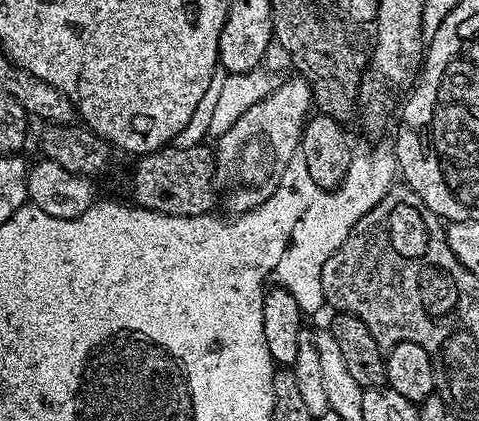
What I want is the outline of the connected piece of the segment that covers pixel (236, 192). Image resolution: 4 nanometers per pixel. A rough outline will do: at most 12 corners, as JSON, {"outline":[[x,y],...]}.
{"outline":[[300,76],[251,104],[215,145],[234,211],[279,188],[313,97]]}

